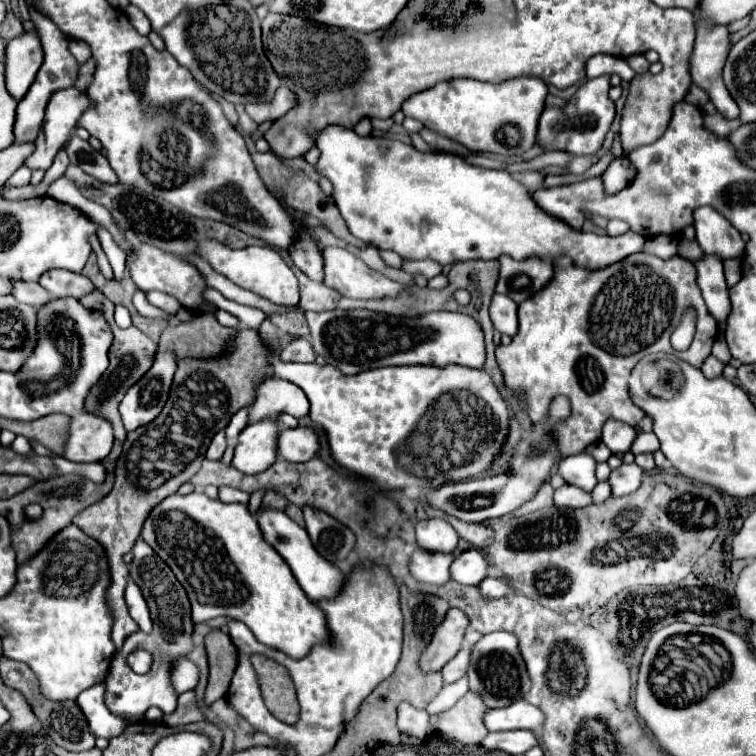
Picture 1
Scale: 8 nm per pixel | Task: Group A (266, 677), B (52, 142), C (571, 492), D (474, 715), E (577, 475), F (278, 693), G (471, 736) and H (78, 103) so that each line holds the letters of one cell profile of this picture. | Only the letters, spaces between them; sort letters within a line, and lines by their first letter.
A F
B H
C
D G
E

